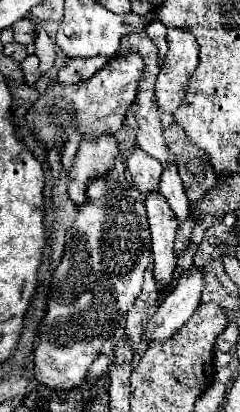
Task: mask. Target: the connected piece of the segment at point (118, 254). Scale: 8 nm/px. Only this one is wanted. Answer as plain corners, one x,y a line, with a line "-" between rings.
113,167
101,177
93,177
87,185
87,201
77,205
77,219
67,231
65,255
59,267
53,273
49,299
47,299
47,315
41,321
37,333
37,345
33,351
33,371
39,383
55,391
73,389
83,385
89,365
99,355
101,345
115,335
121,327
121,317
133,307
133,301
141,293
143,273
151,263
151,235
147,211
143,205
143,195
133,185
129,171
123,167

